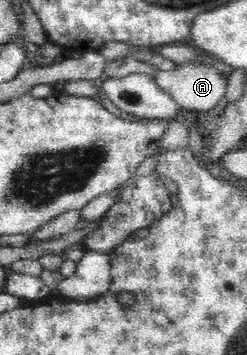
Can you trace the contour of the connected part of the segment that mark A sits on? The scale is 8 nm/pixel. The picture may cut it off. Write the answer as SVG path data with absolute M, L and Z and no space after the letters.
M196 58L189 59L185 63L173 63L165 69L159 69L154 78L158 86L173 97L179 105L201 112L213 109L225 97L229 83L229 75Z

